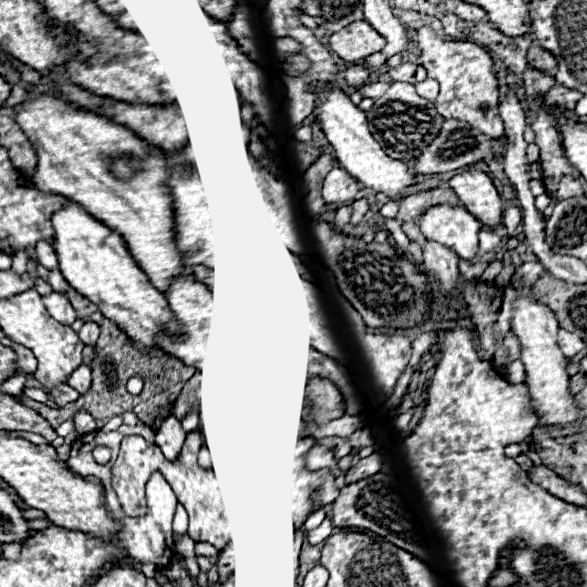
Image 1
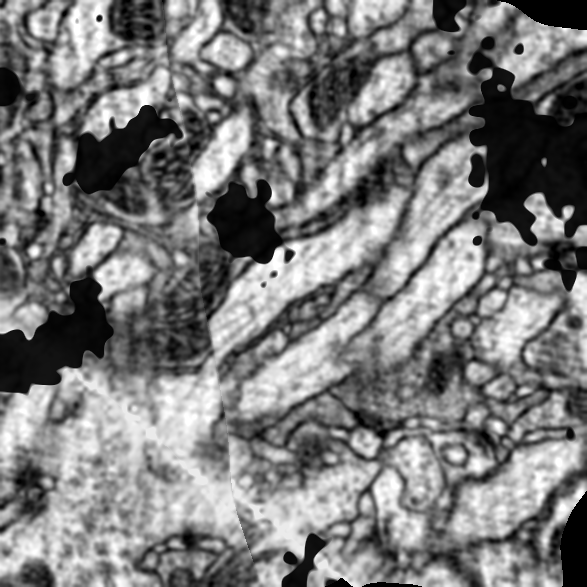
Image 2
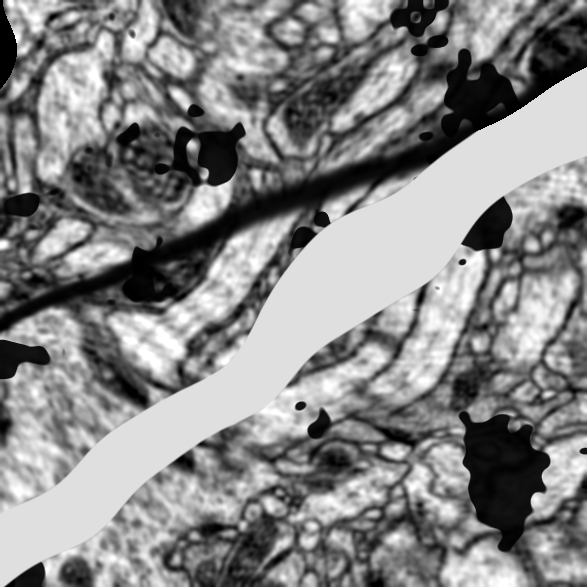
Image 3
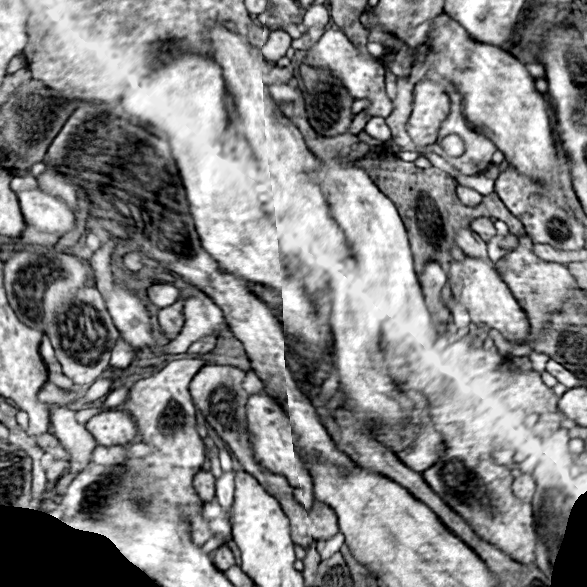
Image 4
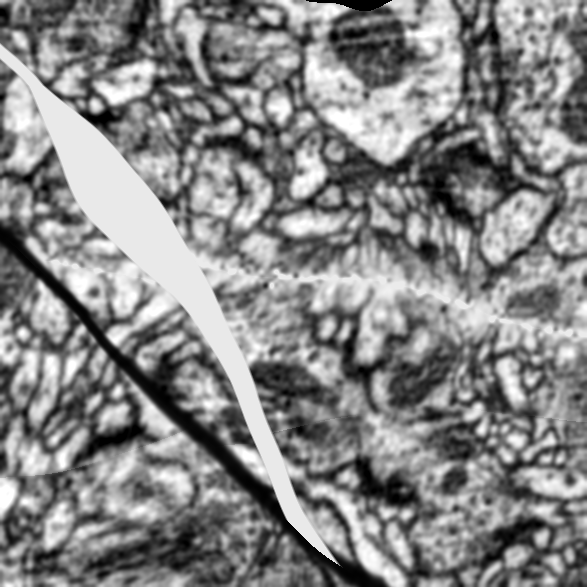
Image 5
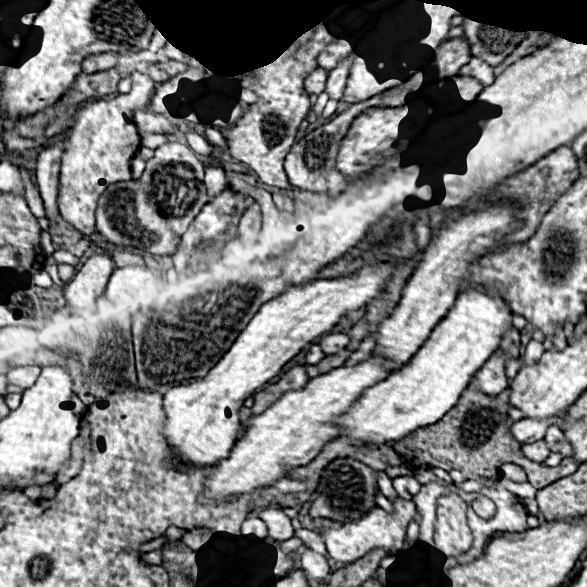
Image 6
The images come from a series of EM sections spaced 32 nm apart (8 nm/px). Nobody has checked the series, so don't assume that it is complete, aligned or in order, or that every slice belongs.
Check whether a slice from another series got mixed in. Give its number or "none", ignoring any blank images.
5

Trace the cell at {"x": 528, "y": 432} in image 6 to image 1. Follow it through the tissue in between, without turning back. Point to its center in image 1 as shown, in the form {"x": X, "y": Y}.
{"x": 82, "y": 380}

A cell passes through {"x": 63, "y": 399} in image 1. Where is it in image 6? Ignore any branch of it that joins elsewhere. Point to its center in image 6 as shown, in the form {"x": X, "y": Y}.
{"x": 539, "y": 453}

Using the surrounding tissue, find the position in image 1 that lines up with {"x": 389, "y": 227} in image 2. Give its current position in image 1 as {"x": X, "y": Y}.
{"x": 193, "y": 229}

